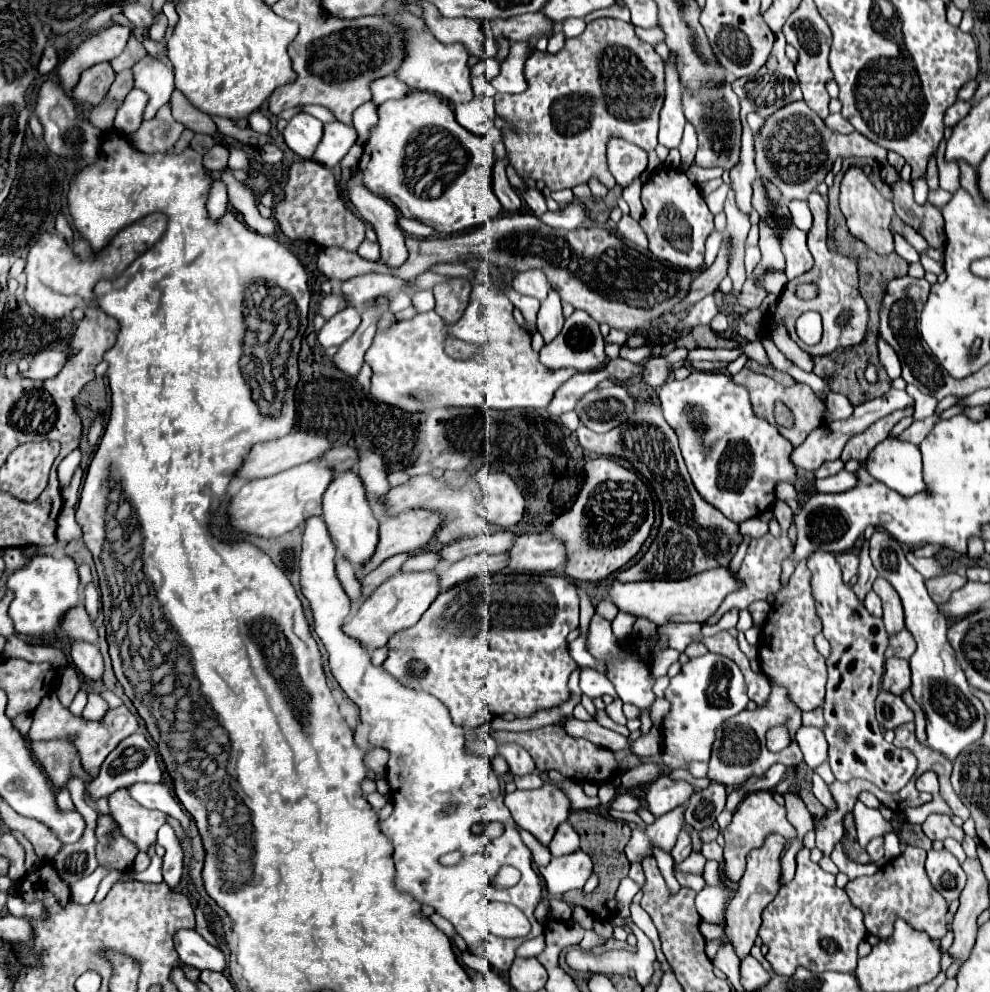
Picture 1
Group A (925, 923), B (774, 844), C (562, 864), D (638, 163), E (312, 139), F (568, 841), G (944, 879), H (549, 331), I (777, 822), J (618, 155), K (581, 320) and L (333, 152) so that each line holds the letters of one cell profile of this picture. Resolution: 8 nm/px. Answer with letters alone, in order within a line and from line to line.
A
B
C
D J
E
F
G
H
I
K
L

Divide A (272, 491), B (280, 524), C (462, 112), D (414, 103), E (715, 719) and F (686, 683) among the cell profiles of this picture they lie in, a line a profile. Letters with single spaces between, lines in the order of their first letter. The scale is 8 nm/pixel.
A B
C
D
E F

